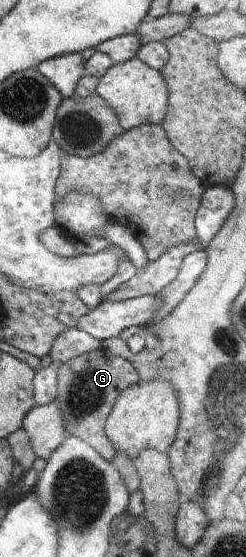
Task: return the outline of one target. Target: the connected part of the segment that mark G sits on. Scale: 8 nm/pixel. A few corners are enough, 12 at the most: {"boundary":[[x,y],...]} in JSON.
{"boundary":[[101,348],[59,365],[67,436],[111,463],[104,424],[121,391],[140,381]]}

